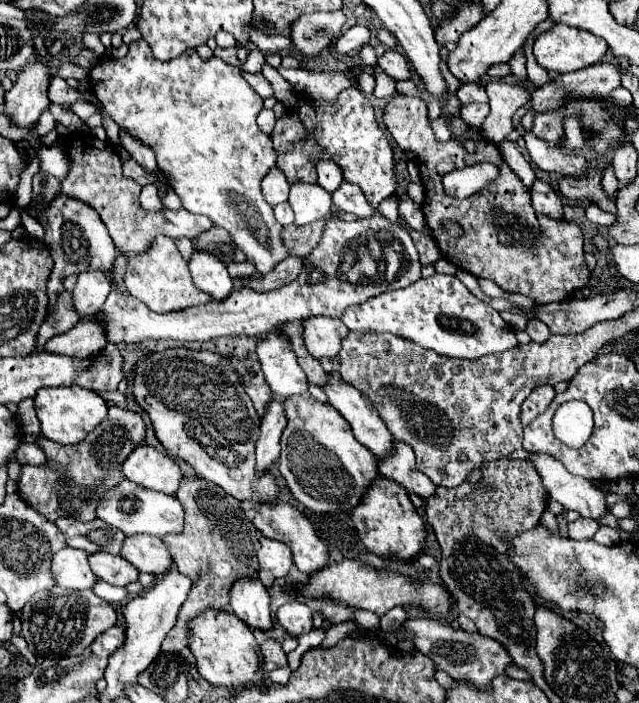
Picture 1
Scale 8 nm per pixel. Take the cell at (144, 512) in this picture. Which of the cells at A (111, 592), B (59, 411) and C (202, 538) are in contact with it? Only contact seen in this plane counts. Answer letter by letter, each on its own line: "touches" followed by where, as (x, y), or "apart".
A: apart
B: apart
C: touches (183, 518)

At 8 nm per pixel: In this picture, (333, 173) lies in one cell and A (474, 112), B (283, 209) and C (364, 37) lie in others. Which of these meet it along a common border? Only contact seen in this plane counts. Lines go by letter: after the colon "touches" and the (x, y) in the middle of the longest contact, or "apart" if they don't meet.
A: apart
B: apart
C: apart

